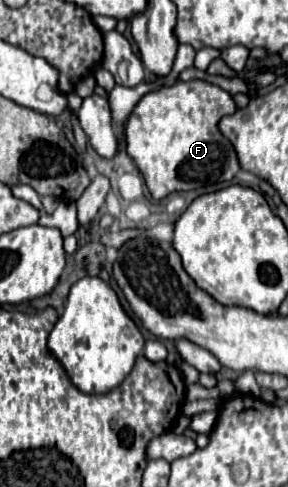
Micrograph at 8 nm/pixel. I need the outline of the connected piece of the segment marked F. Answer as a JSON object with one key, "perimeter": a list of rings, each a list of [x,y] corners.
{"perimeter":[[[179,81],[173,87],[147,93],[131,111],[127,123],[127,153],[137,163],[153,199],[175,191],[191,191],[227,183],[241,169],[235,147],[219,131],[219,121],[237,111],[233,97],[205,81]]]}

